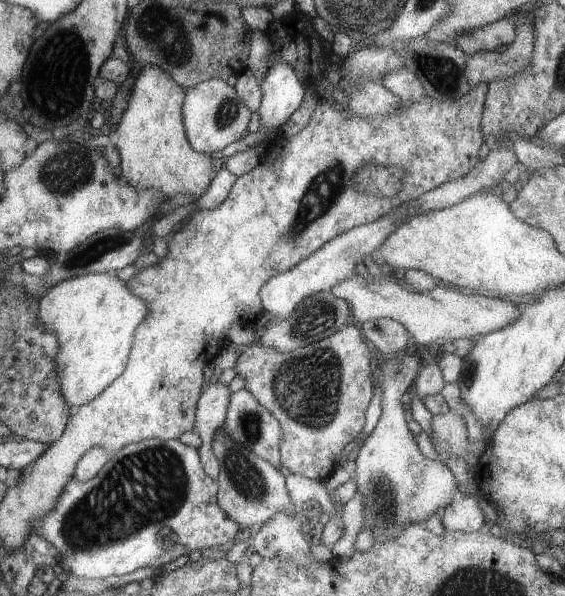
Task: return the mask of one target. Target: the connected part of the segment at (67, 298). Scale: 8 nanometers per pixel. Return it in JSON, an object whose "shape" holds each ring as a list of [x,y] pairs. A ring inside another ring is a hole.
{"shape":[[[98,272],[76,276],[51,287],[40,299],[38,321],[54,334],[58,345],[51,359],[57,374],[59,391],[66,405],[81,406],[92,401],[126,367],[131,346],[131,333],[138,322],[145,316],[146,304],[136,297],[124,281],[118,280],[114,273]]]}

